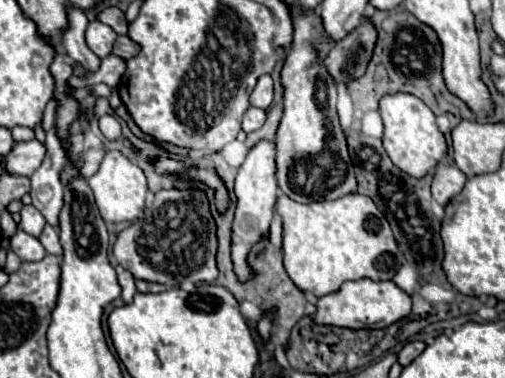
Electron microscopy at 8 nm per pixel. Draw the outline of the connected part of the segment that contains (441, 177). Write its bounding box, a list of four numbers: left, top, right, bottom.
[431,162,467,206]

